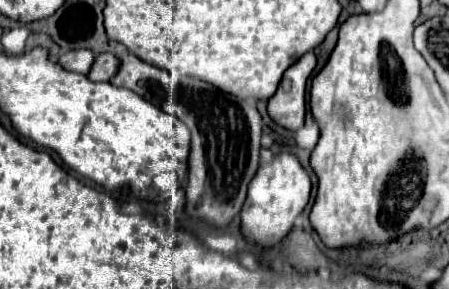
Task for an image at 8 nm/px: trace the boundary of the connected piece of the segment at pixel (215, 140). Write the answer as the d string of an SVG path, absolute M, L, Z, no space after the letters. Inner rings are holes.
M119 54L119 70L111 84L123 86L149 100L151 104L175 114L191 130L191 156L189 156L189 182L185 212L199 218L213 228L227 226L241 210L247 186L259 168L261 150L261 116L255 102L221 94L211 84L197 78L171 78L169 72L151 66L137 56Z

